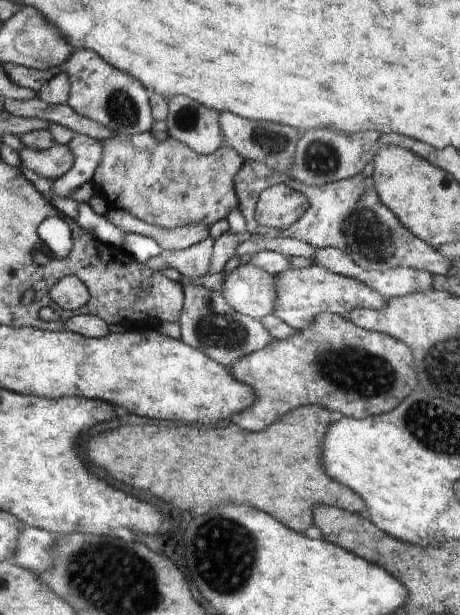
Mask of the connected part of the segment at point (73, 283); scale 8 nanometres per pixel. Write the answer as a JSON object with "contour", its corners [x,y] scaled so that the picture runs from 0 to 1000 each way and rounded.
{"contour":[[[148,447],[109,472],[111,485],[143,506],[167,507],[196,488],[196,473],[165,447]]]}

